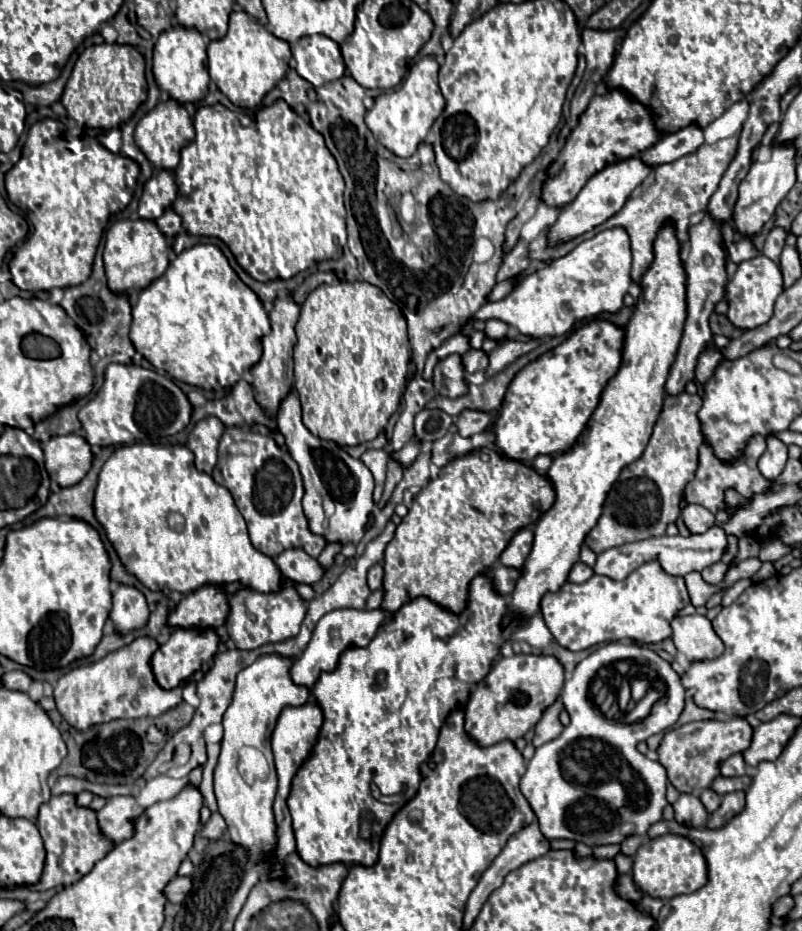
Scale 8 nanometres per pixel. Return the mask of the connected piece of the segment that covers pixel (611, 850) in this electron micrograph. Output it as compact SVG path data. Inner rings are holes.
M601 845L593 848L593 856L600 859L613 859L621 850L620 845Z

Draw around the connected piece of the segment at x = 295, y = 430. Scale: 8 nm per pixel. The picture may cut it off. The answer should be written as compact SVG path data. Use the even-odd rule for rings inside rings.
M289 391L289 395L281 401L279 413L277 413L277 427L285 437L285 443L289 447L289 453L297 461L303 483L305 483L305 497L303 497L303 511L309 519L309 527L317 535L325 535L329 543L341 541L345 543L359 543L363 537L363 527L367 523L367 517L373 509L373 475L371 471L359 461L353 459L347 451L343 451L337 443L323 441L315 437L301 421L301 401L295 391ZM323 495L329 495L335 501L335 513L333 517L327 517L323 511Z

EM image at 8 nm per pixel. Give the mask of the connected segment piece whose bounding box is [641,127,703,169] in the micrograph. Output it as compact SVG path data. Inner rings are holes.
M685 127L685 131L677 131L677 135L663 135L659 143L649 147L641 161L647 167L659 167L665 163L673 163L683 155L695 153L703 145L703 131L699 127Z

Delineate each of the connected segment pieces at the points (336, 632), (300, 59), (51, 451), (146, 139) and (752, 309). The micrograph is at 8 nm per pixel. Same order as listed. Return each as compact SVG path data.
M337 609L337 611L331 611L329 615L325 615L317 623L307 649L293 663L293 671L291 671L293 681L301 683L301 685L305 685L309 689L313 689L315 681L319 679L319 675L323 671L335 671L337 669L339 657L343 655L343 651L347 651L351 647L367 647L371 643L371 639L375 637L377 629L381 627L381 623L385 621L385 617L387 617L387 613L381 611L381 609L375 609L375 611Z
M325 35L301 37L297 43L293 43L293 57L297 73L315 87L345 75L339 45Z
M55 435L43 445L45 469L61 487L77 485L91 469L91 447L79 435Z
M167 97L165 101L159 101L139 123L135 129L135 143L141 147L141 151L147 155L147 159L157 167L157 169L167 169L173 171L179 163L179 151L181 147L185 147L187 143L193 141L193 121L189 117L189 113L185 111L185 107Z
M759 255L755 259L739 263L733 279L725 287L725 297L729 301L729 311L727 319L737 327L737 329L755 329L759 325L767 325L769 319L773 317L773 305L775 299L783 291L783 277L779 267L765 255Z

